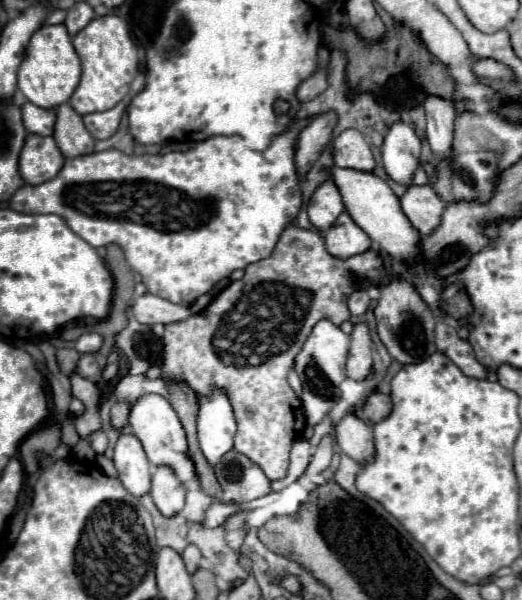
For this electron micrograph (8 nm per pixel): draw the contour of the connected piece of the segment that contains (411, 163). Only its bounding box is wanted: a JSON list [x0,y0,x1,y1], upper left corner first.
[381,120,421,186]

